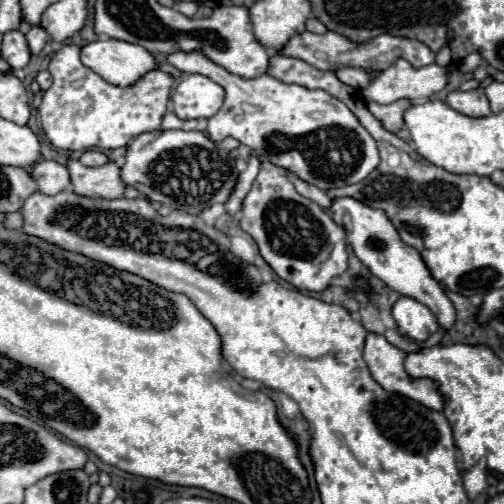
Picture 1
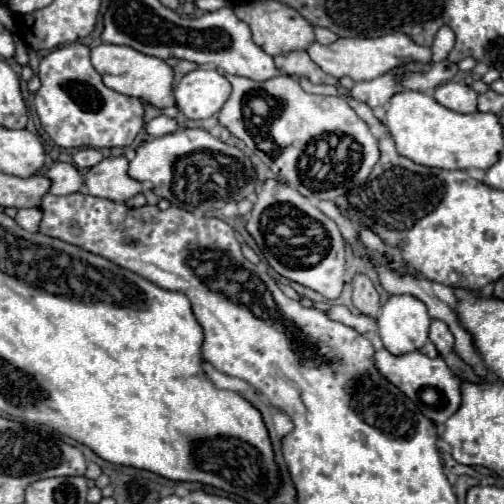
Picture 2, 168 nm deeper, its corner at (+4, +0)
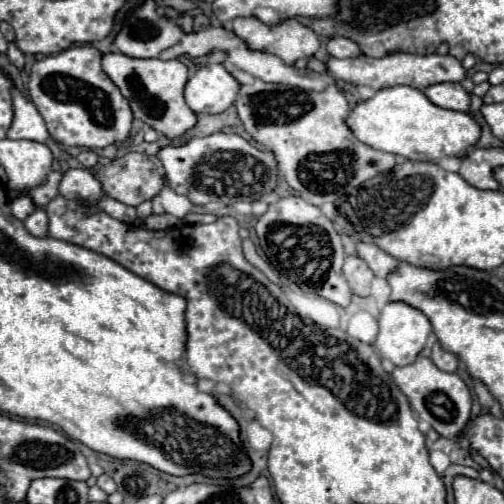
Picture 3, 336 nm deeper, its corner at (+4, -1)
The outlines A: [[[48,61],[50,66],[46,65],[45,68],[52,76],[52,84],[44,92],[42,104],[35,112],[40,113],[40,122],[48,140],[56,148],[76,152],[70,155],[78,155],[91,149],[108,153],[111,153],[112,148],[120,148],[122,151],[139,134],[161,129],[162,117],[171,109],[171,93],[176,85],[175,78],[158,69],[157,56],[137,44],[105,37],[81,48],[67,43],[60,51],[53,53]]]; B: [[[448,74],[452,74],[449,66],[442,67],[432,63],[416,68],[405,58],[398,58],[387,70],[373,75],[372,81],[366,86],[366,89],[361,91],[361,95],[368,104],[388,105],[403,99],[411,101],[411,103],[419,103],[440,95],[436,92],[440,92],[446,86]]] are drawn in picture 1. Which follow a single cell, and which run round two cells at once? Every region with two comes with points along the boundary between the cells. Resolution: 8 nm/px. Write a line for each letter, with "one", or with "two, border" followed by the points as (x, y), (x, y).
A: two, border (80, 48), (80, 60), (109, 83), (115, 85), (129, 85), (148, 71), (157, 69)
B: one

